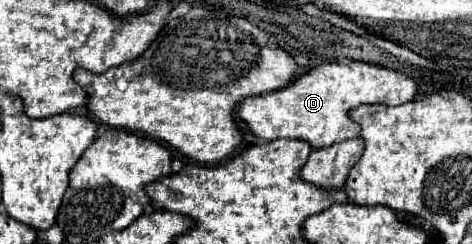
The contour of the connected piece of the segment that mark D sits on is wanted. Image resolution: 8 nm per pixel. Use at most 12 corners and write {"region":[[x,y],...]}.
{"region":[[322,63],[248,97],[262,139],[312,149],[358,137],[348,111],[402,105],[416,83],[372,63]]}

